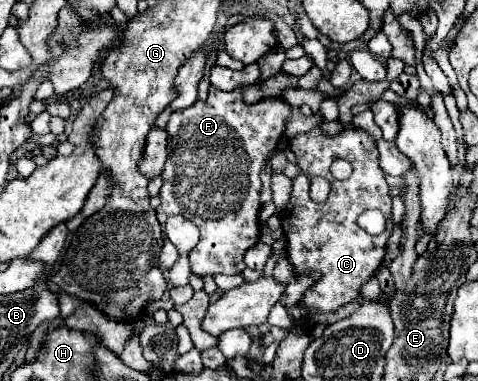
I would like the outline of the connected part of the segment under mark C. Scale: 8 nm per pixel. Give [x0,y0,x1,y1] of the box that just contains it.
[281,129,393,313]

